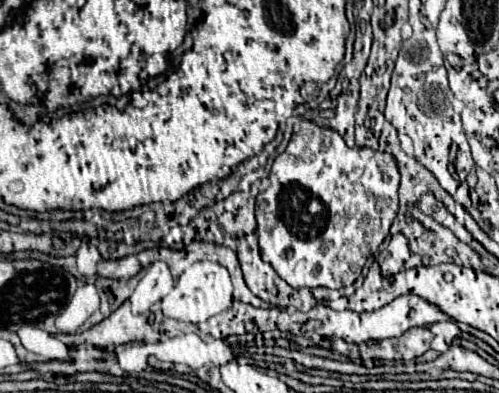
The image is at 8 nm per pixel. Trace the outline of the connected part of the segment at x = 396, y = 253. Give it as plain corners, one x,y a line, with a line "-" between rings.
395,233
389,245
379,253
377,263
381,265
381,273
389,277
389,275
395,275
407,259
409,259
409,241
405,235

